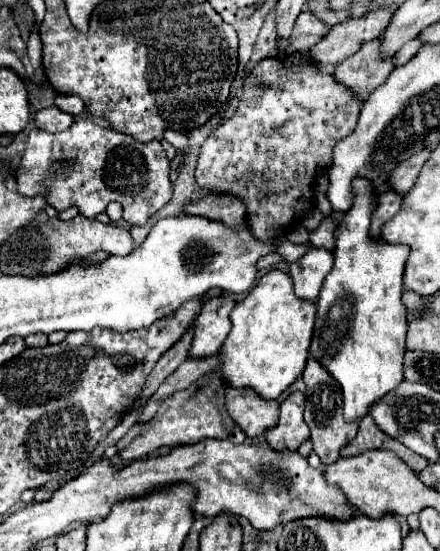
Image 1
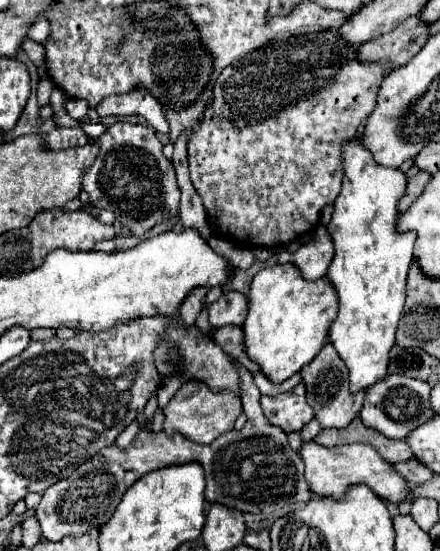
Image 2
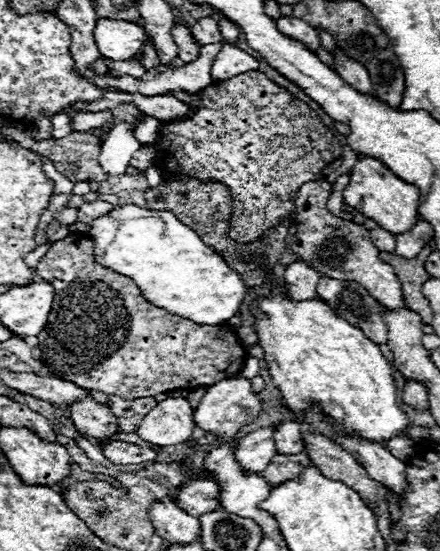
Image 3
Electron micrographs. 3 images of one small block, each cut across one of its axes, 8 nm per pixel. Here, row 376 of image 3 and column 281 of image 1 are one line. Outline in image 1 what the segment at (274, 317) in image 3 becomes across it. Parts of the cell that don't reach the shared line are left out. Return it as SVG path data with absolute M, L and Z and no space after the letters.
M280 270L264 274L230 314L232 330L222 342L220 372L234 388L252 388L264 400L276 400L304 370L314 330L314 302L300 302L292 294L292 278Z

